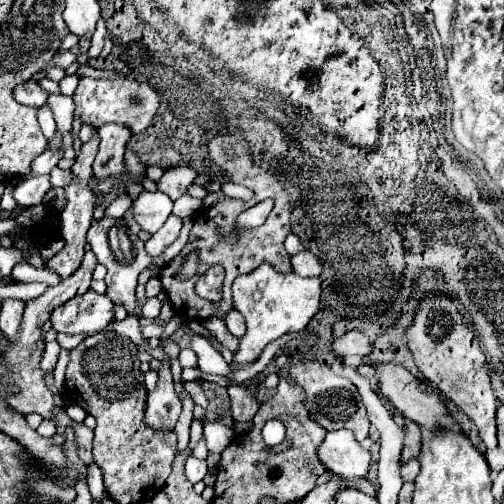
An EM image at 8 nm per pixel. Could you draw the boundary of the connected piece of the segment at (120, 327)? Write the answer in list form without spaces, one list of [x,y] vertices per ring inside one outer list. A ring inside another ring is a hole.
[[[128,315],[123,321],[117,321],[115,318],[114,331],[122,336],[130,337],[131,341],[135,343],[139,349],[139,352],[145,352],[145,341],[140,331],[139,319],[133,315]]]

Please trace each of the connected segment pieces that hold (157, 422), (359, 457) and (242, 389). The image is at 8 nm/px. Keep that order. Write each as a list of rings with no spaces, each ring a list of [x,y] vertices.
[[[161,361],[157,387],[155,391],[149,391],[149,397],[147,397],[145,423],[157,429],[173,429],[179,413],[181,413],[181,401],[175,395],[169,363]]]
[[[345,429],[337,433],[327,433],[323,445],[319,447],[319,459],[329,471],[347,481],[365,479],[367,467],[371,463],[369,451],[363,449],[355,441],[353,433],[347,433]]]
[[[231,385],[227,393],[231,397],[231,417],[239,423],[251,421],[259,409],[257,389],[249,389],[245,385]]]

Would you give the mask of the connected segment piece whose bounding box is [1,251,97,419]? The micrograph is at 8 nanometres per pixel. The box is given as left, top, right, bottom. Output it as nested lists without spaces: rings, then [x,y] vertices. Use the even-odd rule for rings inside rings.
[[[87,251],[79,269],[63,279],[59,285],[51,285],[47,287],[47,291],[43,295],[39,295],[37,299],[29,301],[27,307],[25,307],[25,313],[23,313],[23,319],[21,319],[21,327],[19,327],[19,333],[13,341],[9,341],[9,347],[7,351],[3,353],[3,361],[5,361],[5,373],[1,377],[1,385],[17,385],[19,387],[19,393],[5,393],[1,399],[7,401],[13,409],[17,409],[19,413],[27,415],[27,413],[39,413],[43,419],[51,419],[51,409],[55,405],[53,401],[53,395],[51,391],[45,387],[45,381],[43,381],[43,371],[39,367],[39,361],[43,357],[43,323],[49,319],[51,311],[55,307],[59,307],[61,303],[73,299],[75,295],[83,295],[89,291],[89,283],[91,283],[91,275],[93,275],[93,269],[97,265],[97,257]]]

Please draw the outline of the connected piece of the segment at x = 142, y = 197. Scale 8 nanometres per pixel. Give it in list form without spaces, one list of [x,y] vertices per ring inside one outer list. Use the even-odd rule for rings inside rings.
[[[141,191],[129,207],[133,219],[141,225],[141,229],[149,233],[155,233],[163,225],[163,221],[167,221],[171,209],[173,201],[161,191]]]

